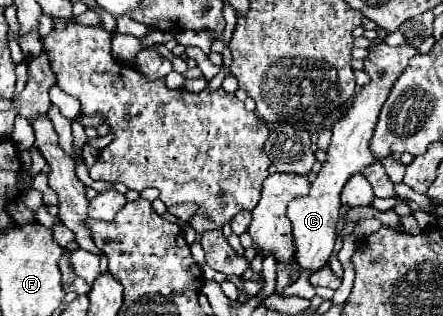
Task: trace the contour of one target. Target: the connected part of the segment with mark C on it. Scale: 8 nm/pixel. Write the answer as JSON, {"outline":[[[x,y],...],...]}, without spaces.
{"outline":[[[385,41],[373,43],[369,47],[369,55],[365,59],[365,73],[371,77],[371,83],[365,85],[355,95],[355,101],[349,107],[349,111],[345,113],[345,117],[339,119],[339,123],[335,123],[331,147],[327,151],[327,163],[321,167],[317,179],[311,183],[309,195],[305,195],[301,199],[293,199],[293,203],[289,203],[287,215],[293,223],[293,235],[295,235],[295,247],[297,247],[295,255],[297,255],[297,263],[301,269],[317,271],[323,265],[327,265],[327,259],[331,257],[335,237],[337,237],[335,229],[337,229],[337,219],[339,219],[339,209],[341,209],[339,195],[341,195],[345,183],[355,173],[361,173],[361,169],[369,167],[375,161],[369,151],[369,139],[373,135],[379,111],[381,111],[393,83],[397,81],[401,71],[405,71],[405,67],[409,65],[409,59],[415,53],[417,51],[409,45],[389,47]]]}

